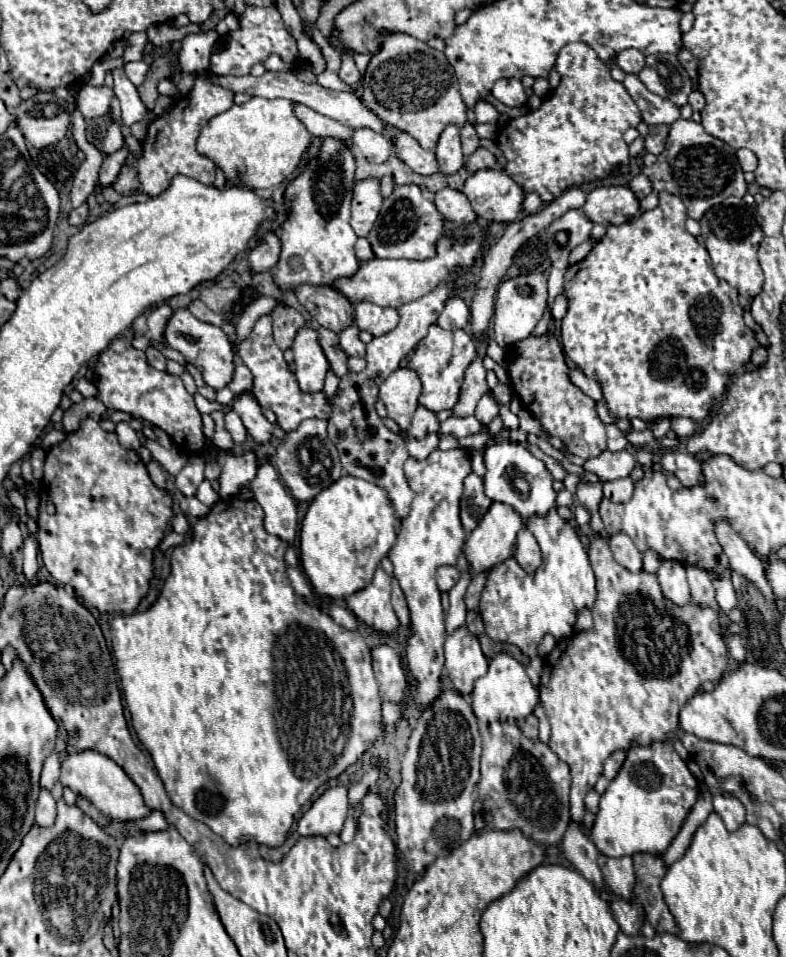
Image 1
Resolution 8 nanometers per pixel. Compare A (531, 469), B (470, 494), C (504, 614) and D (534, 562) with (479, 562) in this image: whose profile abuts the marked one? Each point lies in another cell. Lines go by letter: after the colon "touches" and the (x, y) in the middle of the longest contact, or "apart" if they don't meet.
A: touches (512, 507)
B: touches (480, 519)
C: touches (500, 562)
D: touches (516, 539)

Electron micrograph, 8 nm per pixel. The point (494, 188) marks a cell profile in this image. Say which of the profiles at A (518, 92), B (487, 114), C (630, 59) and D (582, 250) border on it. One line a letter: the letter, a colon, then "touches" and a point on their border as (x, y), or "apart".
A: apart
B: apart
C: apart
D: apart

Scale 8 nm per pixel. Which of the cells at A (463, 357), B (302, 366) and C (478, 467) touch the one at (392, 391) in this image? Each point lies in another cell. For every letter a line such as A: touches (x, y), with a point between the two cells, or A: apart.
A: touches (419, 380)
B: apart
C: apart

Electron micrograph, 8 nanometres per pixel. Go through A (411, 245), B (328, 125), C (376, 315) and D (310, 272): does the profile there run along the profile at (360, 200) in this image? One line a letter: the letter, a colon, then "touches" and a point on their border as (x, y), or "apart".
A: touches (376, 218)
B: apart
C: apart
D: touches (350, 212)

